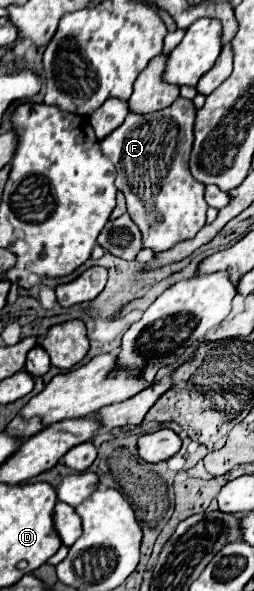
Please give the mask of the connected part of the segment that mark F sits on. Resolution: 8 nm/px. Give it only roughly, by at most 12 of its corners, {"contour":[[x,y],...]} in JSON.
{"contour":[[195,108],[129,114],[101,140],[115,186],[163,252],[205,224],[189,172]]}

